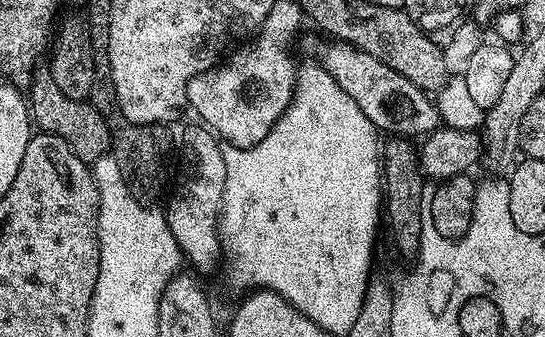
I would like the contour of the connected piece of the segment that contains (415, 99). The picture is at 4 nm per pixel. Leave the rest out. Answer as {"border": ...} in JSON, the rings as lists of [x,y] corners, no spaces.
{"border":[[[327,41],[327,46],[320,50],[322,67],[328,76],[352,97],[361,112],[368,116],[378,132],[399,138],[417,139],[439,129],[440,119],[435,106],[435,99],[425,90],[421,90],[412,80],[404,80],[400,72],[392,72],[388,64],[376,60],[376,56],[368,56],[360,48],[347,42]]]}

